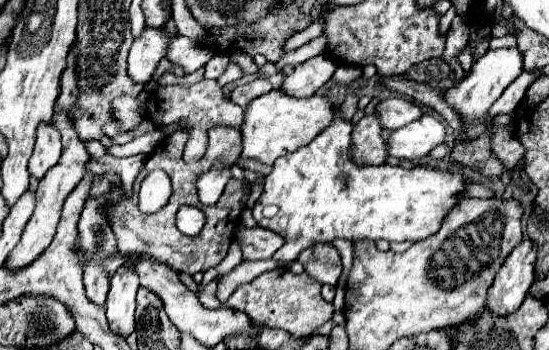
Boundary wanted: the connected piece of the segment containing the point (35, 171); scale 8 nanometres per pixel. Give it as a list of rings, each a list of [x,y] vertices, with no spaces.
[[[41,125],[37,131],[37,143],[29,159],[29,175],[33,179],[43,179],[43,175],[57,165],[61,157],[61,135],[51,125]]]

